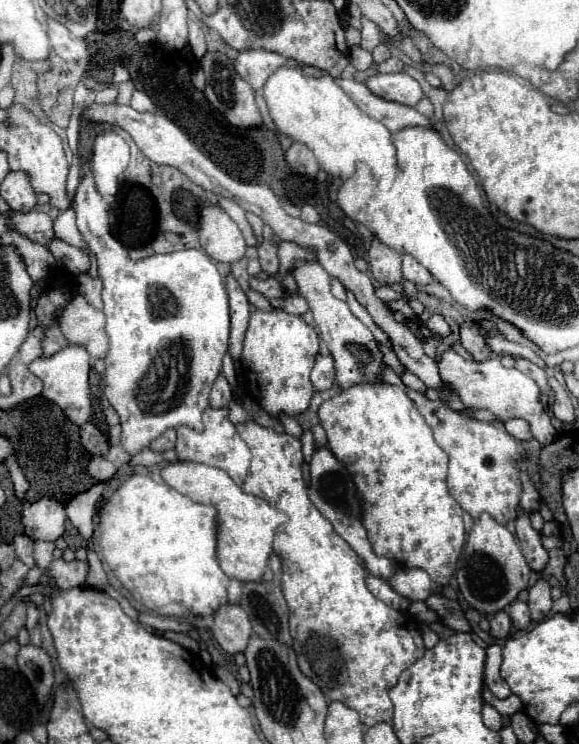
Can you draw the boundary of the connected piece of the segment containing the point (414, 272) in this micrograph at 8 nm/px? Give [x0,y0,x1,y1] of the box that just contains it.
[402,255,434,285]

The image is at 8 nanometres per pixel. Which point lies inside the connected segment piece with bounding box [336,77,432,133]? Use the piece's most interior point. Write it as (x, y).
(395, 116)

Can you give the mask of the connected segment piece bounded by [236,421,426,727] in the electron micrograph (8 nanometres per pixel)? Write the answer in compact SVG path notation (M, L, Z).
M246 421L246 423L238 425L236 429L238 429L242 441L244 441L244 443L248 445L248 449L252 451L250 473L248 473L248 479L244 481L242 489L244 489L246 493L254 493L256 497L266 499L266 501L270 503L270 507L274 507L274 509L278 509L278 511L282 511L282 513L288 515L288 521L282 523L282 525L278 527L276 535L274 535L274 551L276 551L276 553L280 555L280 559L282 559L282 571L284 571L284 575L282 575L282 589L284 589L284 597L286 597L286 603L288 603L288 609L290 609L290 633L292 633L292 637L294 637L294 651L296 651L296 657L298 657L298 667L302 669L302 673L306 673L306 677L310 677L310 681L314 681L314 683L320 687L320 691L326 695L328 701L340 701L340 703L344 703L346 707L358 711L360 721L362 721L364 727L372 727L372 725L382 723L382 721L392 721L392 709L394 709L394 707L392 707L392 701L390 701L390 697L388 697L388 689L398 683L398 677L402 675L402 671L406 671L414 661L418 661L418 657L422 657L422 655L426 653L426 647L424 647L422 635L420 635L420 631L418 631L418 627L416 627L416 621L414 621L412 617L410 617L410 621L408 621L400 611L390 609L384 601L376 599L376 597L368 591L368 587L366 587L366 577L368 577L368 573L366 573L366 569L358 563L358 555L354 553L354 549L350 549L350 545L348 545L340 535L334 533L330 521L326 521L326 519L320 515L320 511L314 507L314 503L308 499L306 483L304 483L304 475L302 475L302 445L300 445L300 439L296 439L296 437L292 437L292 435L288 435L288 433L276 433L274 429L260 427L260 425L254 423L254 421Z

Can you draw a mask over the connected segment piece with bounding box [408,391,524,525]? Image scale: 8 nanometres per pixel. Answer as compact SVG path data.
M408 391L410 399L420 409L420 415L434 431L436 443L448 453L448 491L474 519L488 511L498 523L508 523L516 517L522 485L518 479L516 461L524 459L524 447L504 429L476 419L466 419L460 413L448 409L442 401L430 401L428 397Z

